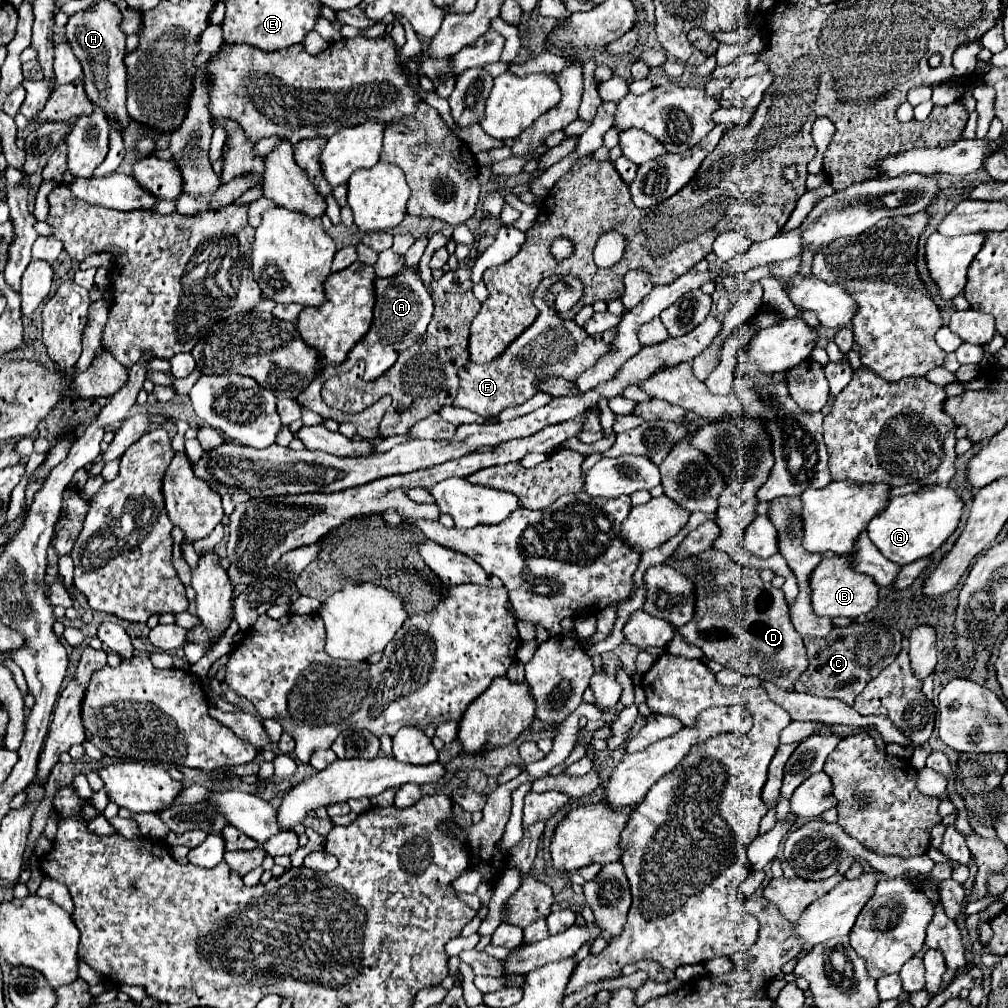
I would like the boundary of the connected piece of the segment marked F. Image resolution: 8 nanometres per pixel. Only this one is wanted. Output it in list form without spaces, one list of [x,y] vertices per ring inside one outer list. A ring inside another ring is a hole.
[[[568,275],[568,279],[546,277],[533,295],[533,304],[539,310],[536,321],[506,349],[506,353],[502,353],[494,361],[484,363],[484,365],[476,365],[474,361],[468,361],[458,371],[460,389],[454,399],[456,407],[470,409],[472,413],[478,413],[484,417],[494,417],[502,409],[520,405],[520,403],[528,401],[530,397],[534,397],[536,395],[534,383],[536,383],[538,375],[542,375],[544,369],[550,369],[550,373],[556,373],[556,367],[560,363],[560,377],[574,381],[574,379],[578,379],[578,375],[582,375],[586,369],[594,367],[596,361],[610,351],[610,343],[596,341],[574,321],[560,319],[556,315],[556,311],[548,307],[548,303],[544,301],[544,295],[548,293],[550,285],[554,285],[554,283],[568,285],[564,291],[560,291],[556,295],[556,309],[570,309],[582,297],[582,283],[578,283],[578,279],[574,279],[572,275]],[[560,301],[566,301],[566,305],[560,305]]]

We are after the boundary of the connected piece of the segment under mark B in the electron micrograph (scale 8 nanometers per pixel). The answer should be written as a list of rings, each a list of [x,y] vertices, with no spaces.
[[[836,555],[832,559],[822,559],[822,563],[814,569],[814,575],[810,579],[812,583],[812,607],[814,613],[820,617],[850,617],[856,619],[858,615],[870,613],[880,597],[878,597],[878,585],[870,575],[854,571],[850,565],[848,555]]]

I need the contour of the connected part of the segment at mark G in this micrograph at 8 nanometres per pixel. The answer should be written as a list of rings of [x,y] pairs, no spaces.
[[[942,485],[926,487],[926,491],[892,497],[888,507],[876,515],[868,525],[868,537],[876,545],[876,549],[890,561],[898,565],[914,563],[916,559],[932,555],[956,529],[962,515],[962,499],[960,495]]]

